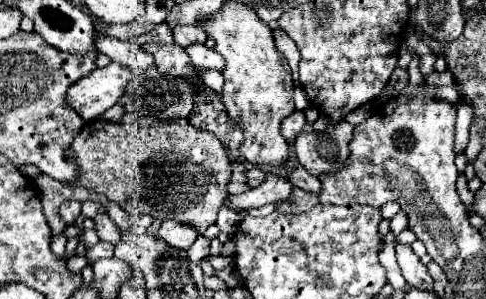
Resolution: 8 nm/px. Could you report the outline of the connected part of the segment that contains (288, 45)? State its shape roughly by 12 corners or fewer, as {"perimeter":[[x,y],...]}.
{"perimeter":[[274,29],[276,49],[288,59],[298,79],[300,51],[282,29]]}

